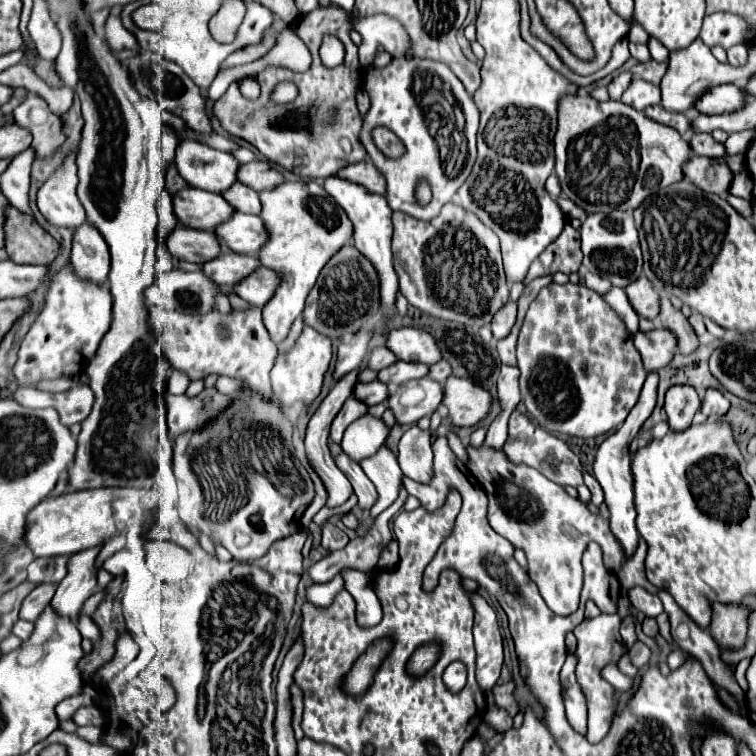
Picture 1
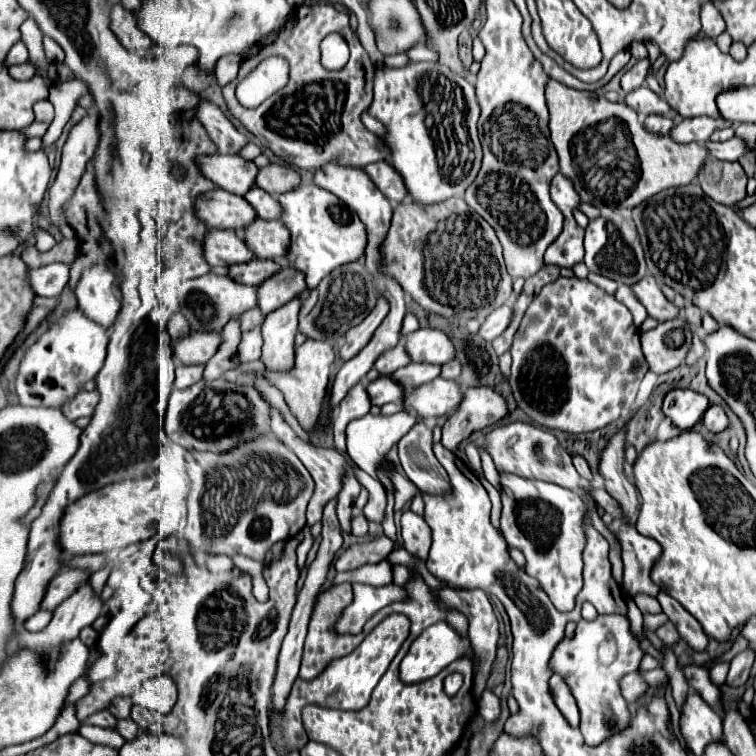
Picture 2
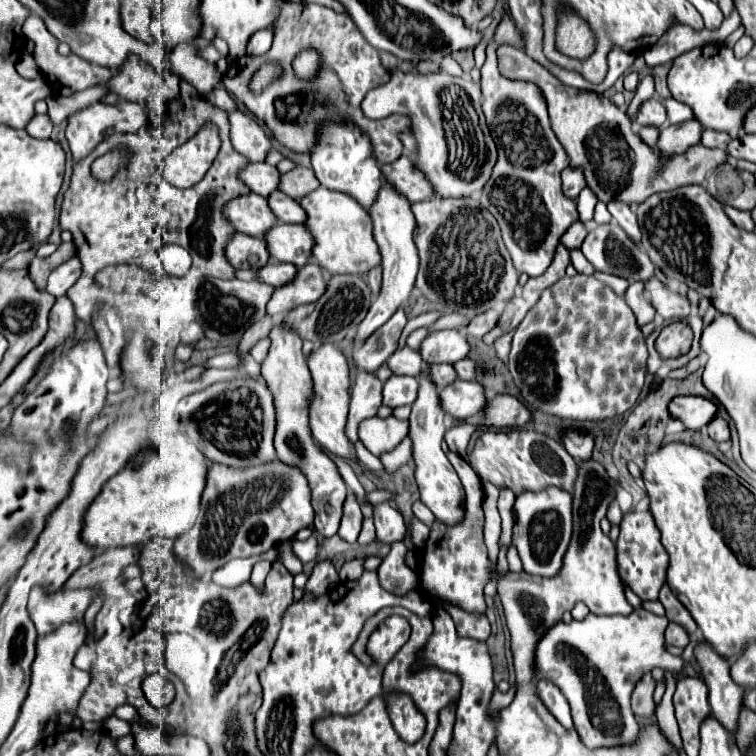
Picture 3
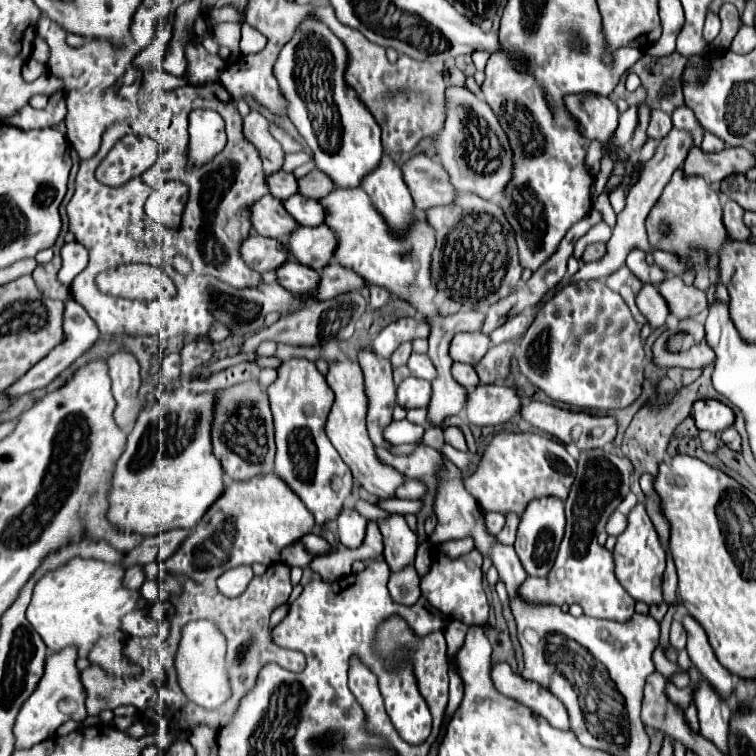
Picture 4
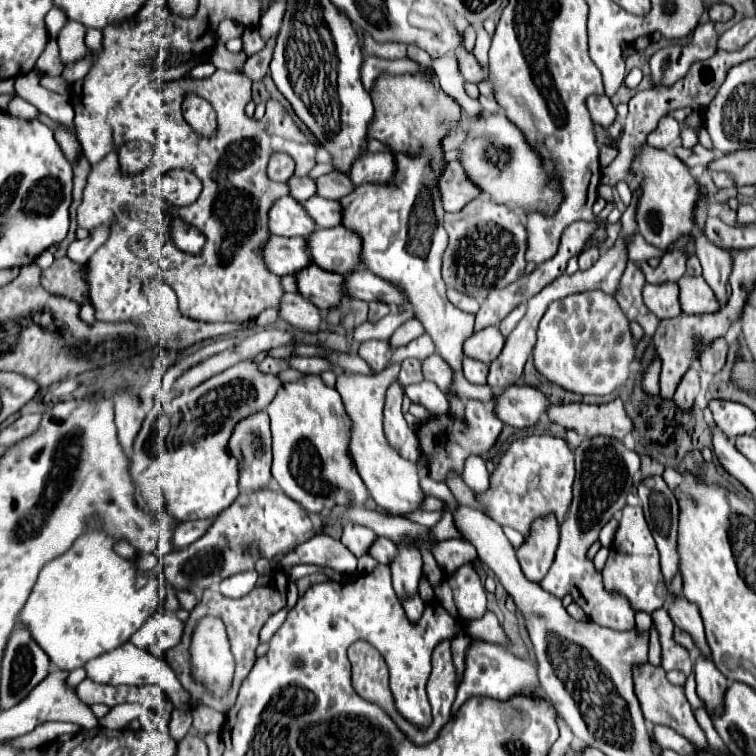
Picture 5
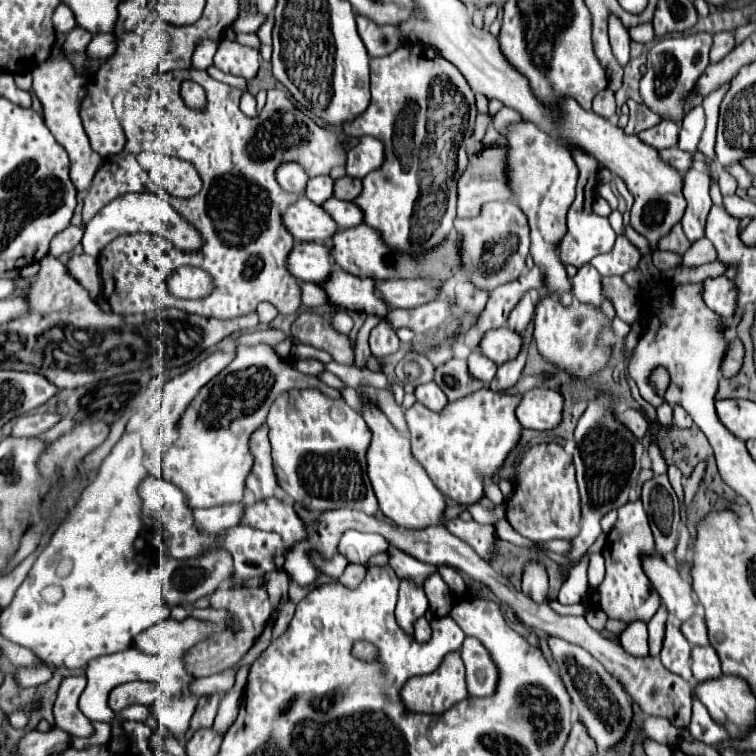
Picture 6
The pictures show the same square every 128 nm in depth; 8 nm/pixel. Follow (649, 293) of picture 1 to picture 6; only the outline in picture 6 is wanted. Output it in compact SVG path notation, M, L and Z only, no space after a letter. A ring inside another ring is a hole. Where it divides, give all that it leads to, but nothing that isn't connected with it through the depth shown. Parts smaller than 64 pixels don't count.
M726 276L704 280L704 302L710 310L732 320L736 312L736 284Z

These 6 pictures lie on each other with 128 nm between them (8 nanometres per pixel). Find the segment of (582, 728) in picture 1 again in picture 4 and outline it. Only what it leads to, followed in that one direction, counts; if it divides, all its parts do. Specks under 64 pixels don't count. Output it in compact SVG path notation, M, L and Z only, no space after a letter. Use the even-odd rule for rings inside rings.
M498 662L490 670L490 678L498 692L504 696L528 706L536 714L544 716L554 728L570 730L568 714L564 704L546 688L536 684L534 680L524 680L522 674L514 672L508 662Z

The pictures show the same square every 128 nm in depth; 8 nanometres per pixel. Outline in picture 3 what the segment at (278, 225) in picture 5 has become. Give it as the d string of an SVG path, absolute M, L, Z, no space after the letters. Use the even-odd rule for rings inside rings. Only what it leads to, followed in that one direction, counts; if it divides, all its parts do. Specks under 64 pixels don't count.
M246 194L228 202L226 216L234 224L236 232L254 238L264 238L264 232L278 224L278 220L272 216L272 210L268 208L268 200L256 194Z

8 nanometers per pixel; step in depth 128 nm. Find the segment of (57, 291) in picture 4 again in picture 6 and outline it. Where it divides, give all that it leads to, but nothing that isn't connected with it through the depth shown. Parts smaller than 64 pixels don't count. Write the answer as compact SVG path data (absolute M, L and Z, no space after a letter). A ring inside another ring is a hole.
M88 254L72 256L66 266L68 266L70 274L90 292L92 298L96 298L102 292L100 268L98 268L98 260L94 256L88 256Z

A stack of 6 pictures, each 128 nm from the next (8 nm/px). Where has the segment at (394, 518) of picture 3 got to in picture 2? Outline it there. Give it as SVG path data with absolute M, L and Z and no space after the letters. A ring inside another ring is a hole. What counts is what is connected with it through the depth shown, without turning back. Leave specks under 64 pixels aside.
M354 466L352 470L354 470L354 476L358 478L358 482L360 482L364 488L368 488L368 492L370 492L368 504L364 506L366 518L380 524L380 522L384 520L384 516L386 516L386 502L388 502L386 492L384 492L384 486L382 486L376 478L372 478L372 476L368 476L366 472L362 472L360 468Z

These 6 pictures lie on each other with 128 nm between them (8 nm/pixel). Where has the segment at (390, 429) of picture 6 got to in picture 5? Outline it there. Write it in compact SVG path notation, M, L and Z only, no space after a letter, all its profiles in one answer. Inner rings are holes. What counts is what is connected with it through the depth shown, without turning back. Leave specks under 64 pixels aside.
M394 364L376 376L340 374L338 382L336 382L336 390L340 392L340 396L344 400L350 420L354 422L352 442L350 442L352 460L368 488L370 496L374 498L374 502L392 516L410 514L410 512L420 510L422 502L426 498L426 494L420 486L418 464L404 460L400 456L400 452L396 452L396 448L392 448L392 444L388 444L388 438L384 436L384 422L382 422L384 420L382 418L384 394L386 394L386 388L398 378L398 370L400 370L400 364Z

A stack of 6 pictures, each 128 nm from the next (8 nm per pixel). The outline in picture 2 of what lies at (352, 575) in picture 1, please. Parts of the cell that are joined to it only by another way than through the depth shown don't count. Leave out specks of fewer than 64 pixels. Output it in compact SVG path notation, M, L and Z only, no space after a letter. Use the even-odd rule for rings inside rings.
M352 584L354 600L344 608L334 624L336 634L360 634L366 620L393 602L406 600L406 588L398 584L374 588L370 584Z

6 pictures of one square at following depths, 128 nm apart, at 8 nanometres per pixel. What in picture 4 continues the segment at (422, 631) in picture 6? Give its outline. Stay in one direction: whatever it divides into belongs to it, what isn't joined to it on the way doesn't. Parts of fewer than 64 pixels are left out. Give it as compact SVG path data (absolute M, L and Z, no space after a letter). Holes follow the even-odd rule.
M404 568L398 574L390 574L388 590L394 602L400 602L404 606L416 604L420 598L420 578L414 568Z

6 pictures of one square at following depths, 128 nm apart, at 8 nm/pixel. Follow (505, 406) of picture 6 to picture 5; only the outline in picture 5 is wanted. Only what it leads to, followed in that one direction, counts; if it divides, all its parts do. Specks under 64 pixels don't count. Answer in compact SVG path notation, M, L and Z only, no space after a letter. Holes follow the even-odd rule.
M466 400L464 406L464 420L450 414L436 414L424 422L420 422L420 428L416 428L422 456L426 456L428 462L428 476L436 482L446 482L446 476L450 472L456 472L462 476L464 462L468 456L484 456L490 448L494 448L500 432L504 428L504 422L498 420L496 410L486 406L482 400Z

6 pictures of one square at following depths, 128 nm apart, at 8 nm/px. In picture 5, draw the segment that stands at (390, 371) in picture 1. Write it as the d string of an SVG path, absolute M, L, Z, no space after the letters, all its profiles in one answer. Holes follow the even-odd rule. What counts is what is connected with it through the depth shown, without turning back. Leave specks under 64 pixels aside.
M464 358L464 376L466 376L466 380L470 380L472 384L486 384L488 364L484 364L484 362L480 362L480 360Z

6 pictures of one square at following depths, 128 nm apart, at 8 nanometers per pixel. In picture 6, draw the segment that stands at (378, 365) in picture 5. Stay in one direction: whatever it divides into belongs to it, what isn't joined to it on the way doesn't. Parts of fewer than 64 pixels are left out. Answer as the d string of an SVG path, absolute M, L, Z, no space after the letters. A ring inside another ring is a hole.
M386 318L380 320L380 324L376 324L376 328L372 328L372 332L370 332L372 356L384 358L388 354L394 354L398 348L400 348L400 340L396 336L396 330L392 328L392 324Z

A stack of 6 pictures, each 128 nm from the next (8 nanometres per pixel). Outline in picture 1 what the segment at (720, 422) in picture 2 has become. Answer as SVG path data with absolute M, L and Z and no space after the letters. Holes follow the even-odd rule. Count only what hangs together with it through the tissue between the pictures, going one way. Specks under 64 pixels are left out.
M708 388L704 398L702 398L702 408L700 412L710 416L710 414L716 414L716 416L724 416L726 412L730 410L730 402L722 396L722 392L714 390L714 388Z

